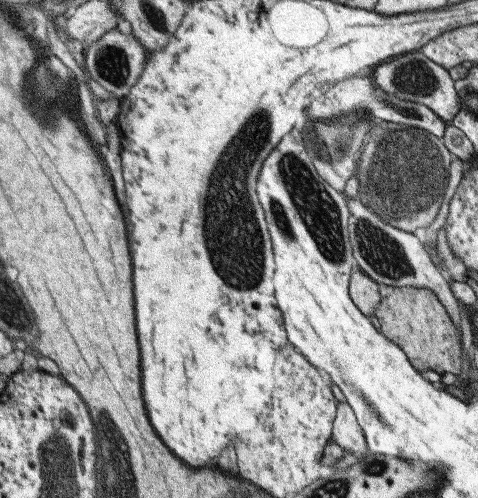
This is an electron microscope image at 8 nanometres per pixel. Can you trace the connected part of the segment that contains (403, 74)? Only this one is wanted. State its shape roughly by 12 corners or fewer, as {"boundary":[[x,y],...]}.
{"boundary":[[420,51],[380,64],[380,89],[445,120],[462,109],[448,69]]}

